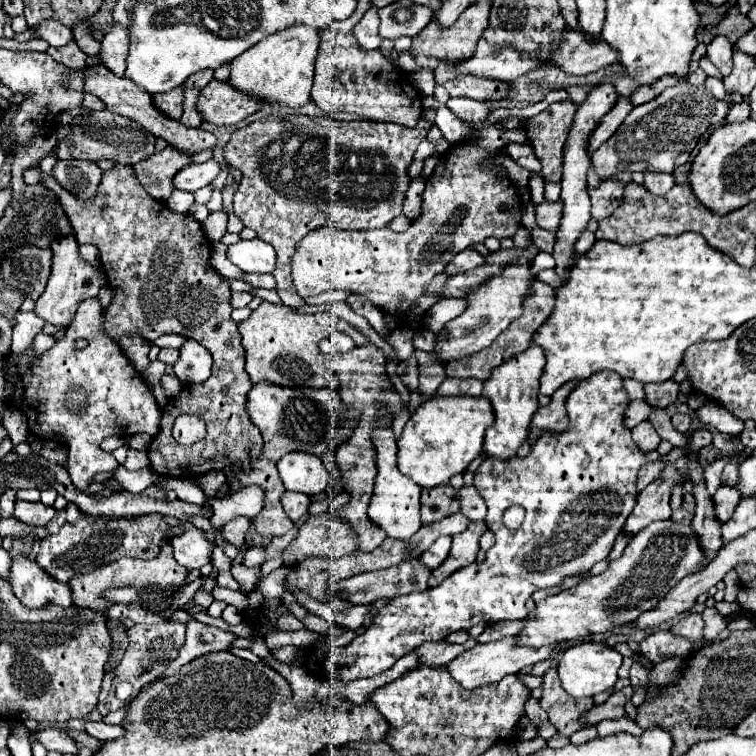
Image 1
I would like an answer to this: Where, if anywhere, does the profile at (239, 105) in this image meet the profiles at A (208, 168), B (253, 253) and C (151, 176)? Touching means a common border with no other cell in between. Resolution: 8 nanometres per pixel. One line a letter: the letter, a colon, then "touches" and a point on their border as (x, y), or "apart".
A: apart
B: apart
C: apart

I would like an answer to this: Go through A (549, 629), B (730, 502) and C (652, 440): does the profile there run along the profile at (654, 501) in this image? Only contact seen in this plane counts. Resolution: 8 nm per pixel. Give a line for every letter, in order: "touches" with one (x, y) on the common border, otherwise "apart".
A: touches (651, 523)
B: apart
C: apart

